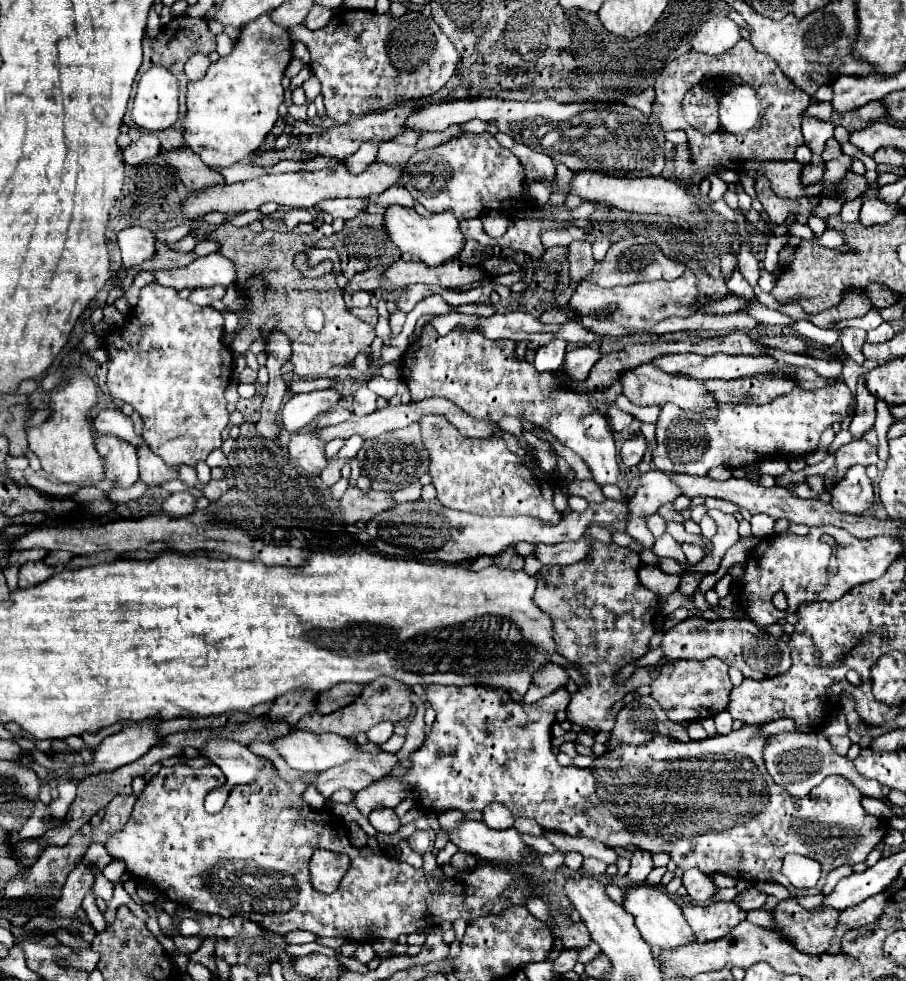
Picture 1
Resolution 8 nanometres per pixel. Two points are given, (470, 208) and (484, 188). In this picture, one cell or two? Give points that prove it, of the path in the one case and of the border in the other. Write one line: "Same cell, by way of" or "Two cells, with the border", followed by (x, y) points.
Same cell, by way of (471, 193)

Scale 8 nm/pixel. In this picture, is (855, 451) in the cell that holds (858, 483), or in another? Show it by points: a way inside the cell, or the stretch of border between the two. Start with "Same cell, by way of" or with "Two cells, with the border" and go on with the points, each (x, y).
Two cells, with the border (835, 482), (841, 481), (841, 479), (845, 477), (847, 471), (853, 465), (864, 465), (866, 468)

